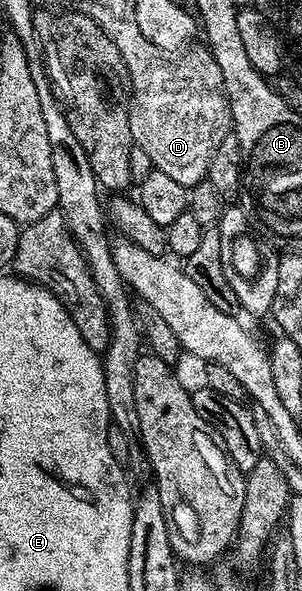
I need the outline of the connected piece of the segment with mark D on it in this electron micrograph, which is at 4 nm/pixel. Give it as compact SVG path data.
M207 45L195 46L178 53L148 46L148 98L136 98L136 110L128 110L134 145L150 156L155 169L186 188L207 179L218 144L233 133L222 72Z

